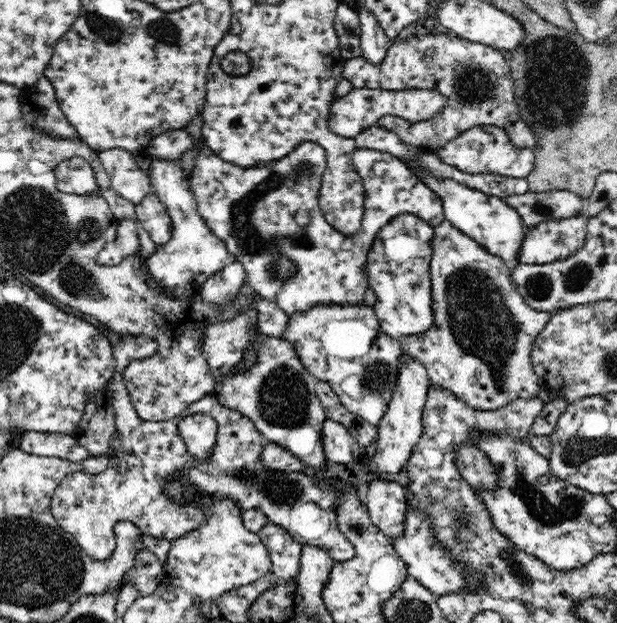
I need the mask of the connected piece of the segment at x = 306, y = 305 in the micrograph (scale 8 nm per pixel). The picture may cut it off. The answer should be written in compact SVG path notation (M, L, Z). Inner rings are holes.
M173 129L155 136L147 145L147 151L153 158L172 160L180 159L186 151L198 147L198 156L189 177L189 187L195 196L199 215L210 231L225 243L231 259L243 265L246 283L257 292L258 299L273 302L289 315L302 313L315 306L363 306L370 289L366 274L368 255L381 228L387 226L391 219L405 213L420 217L431 228L437 228L444 220L441 198L424 185L407 164L390 153L359 147L354 151L352 161L362 178L365 209L360 231L353 236L345 236L325 222L318 204L320 185L327 163L325 150L319 144L303 141L290 151L289 155L269 165L243 168L223 161L201 139L199 145L195 145L194 141L185 129ZM299 163L306 163L310 168L306 172L297 172ZM297 217L307 219L307 223L301 225ZM280 258L289 258L297 268L297 272L286 280L281 280L273 274Z

